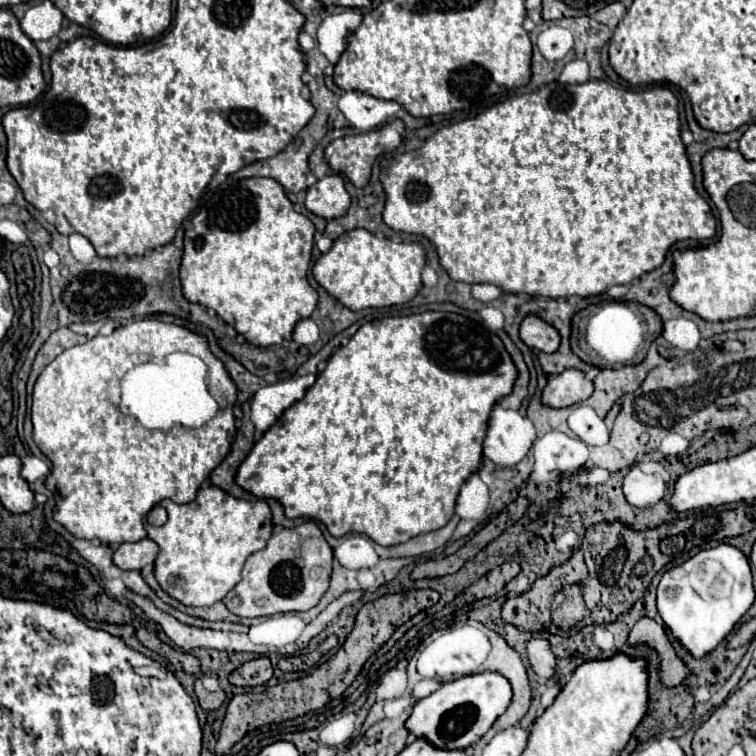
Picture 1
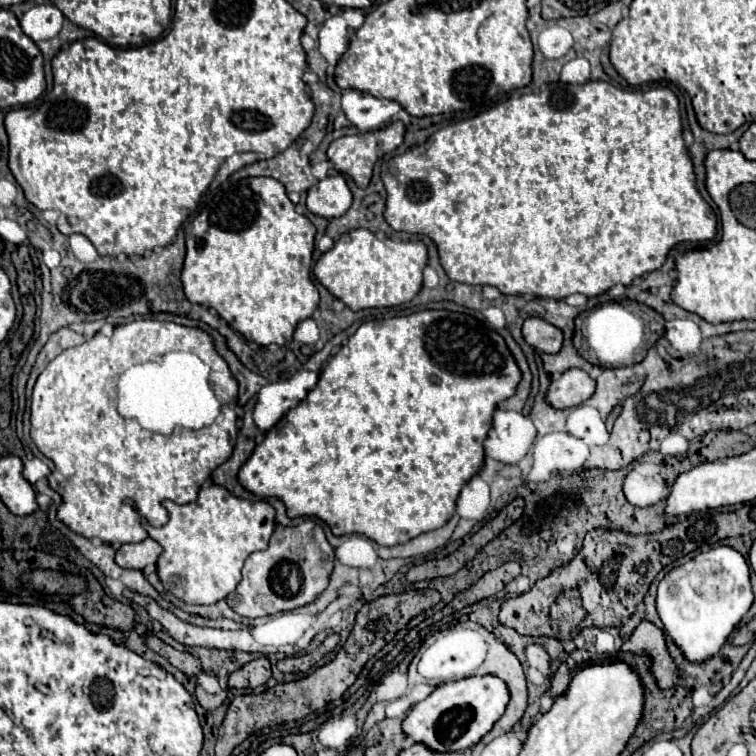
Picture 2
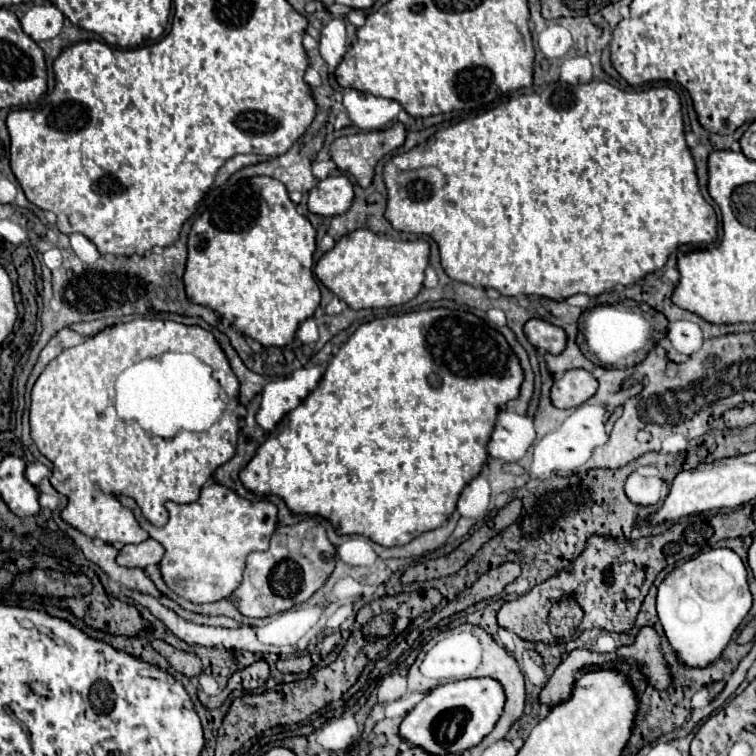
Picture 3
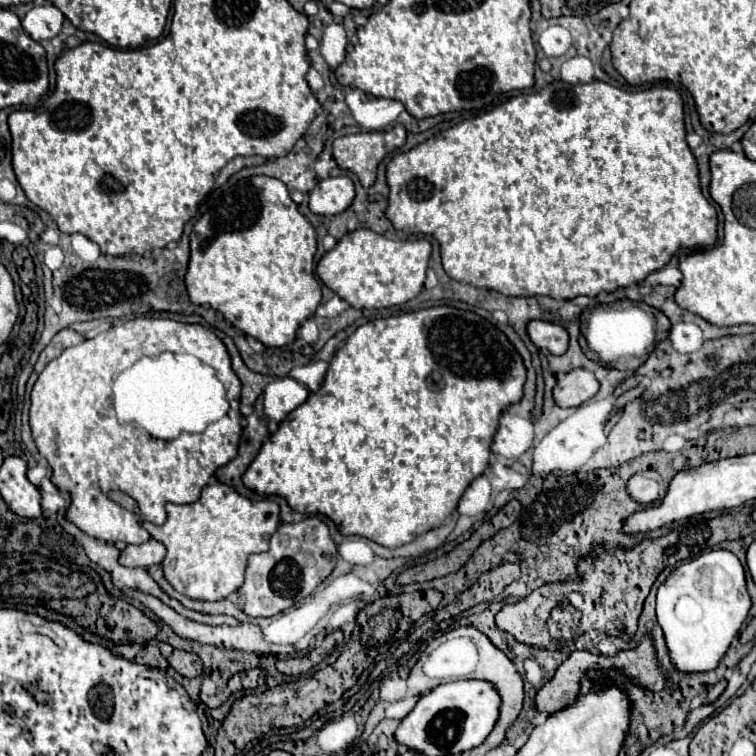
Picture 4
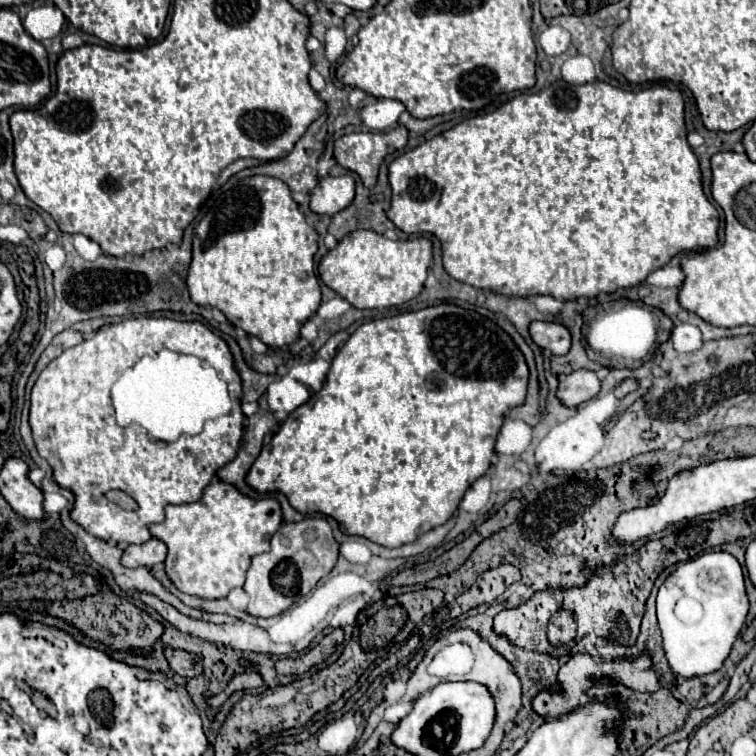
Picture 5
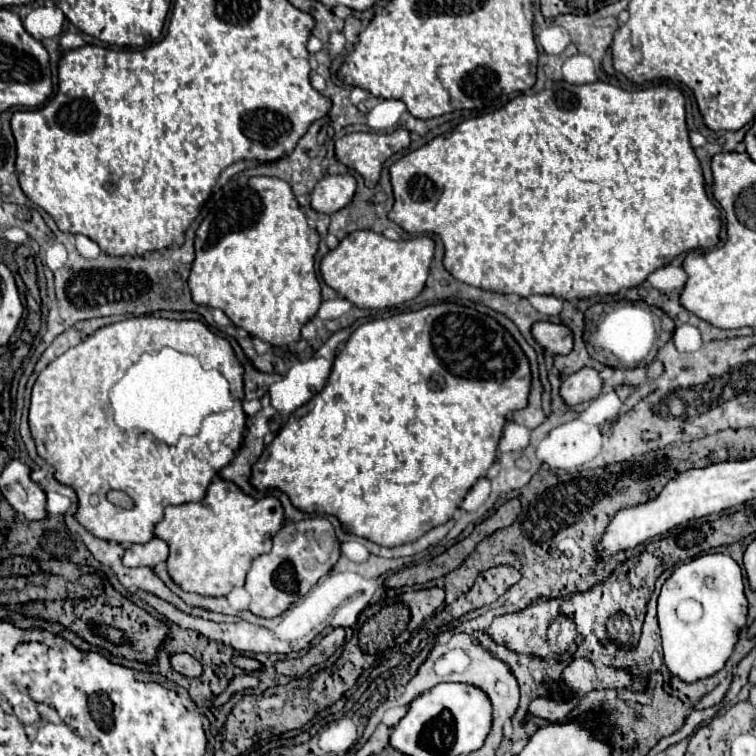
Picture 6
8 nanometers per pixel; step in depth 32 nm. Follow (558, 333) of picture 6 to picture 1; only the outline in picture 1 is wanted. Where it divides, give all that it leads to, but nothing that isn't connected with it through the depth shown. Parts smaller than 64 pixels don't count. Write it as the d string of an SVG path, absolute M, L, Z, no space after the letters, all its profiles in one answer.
M526 316L520 326L520 338L534 350L552 354L560 346L560 332L538 316Z

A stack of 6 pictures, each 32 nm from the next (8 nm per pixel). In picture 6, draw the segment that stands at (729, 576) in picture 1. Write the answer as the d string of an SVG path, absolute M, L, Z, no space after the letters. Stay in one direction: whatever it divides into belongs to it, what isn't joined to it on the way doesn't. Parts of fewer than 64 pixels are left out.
M704 554L676 568L674 574L664 582L658 598L658 620L660 620L660 632L662 632L664 662L672 672L672 676L690 684L720 672L738 642L740 630L746 626L746 612L748 612L748 602L744 596L742 570L730 556Z

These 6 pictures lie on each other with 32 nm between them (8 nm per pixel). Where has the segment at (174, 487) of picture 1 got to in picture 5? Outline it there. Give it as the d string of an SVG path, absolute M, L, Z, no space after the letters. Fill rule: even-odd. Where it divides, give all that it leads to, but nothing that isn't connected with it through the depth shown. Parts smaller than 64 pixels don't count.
M133 316L68 348L40 372L32 388L30 428L38 454L54 470L54 480L76 496L72 520L100 540L144 544L152 538L148 526L164 520L166 504L198 502L210 478L234 460L244 432L240 398L242 380L224 338L216 336L202 322ZM164 348L198 356L204 366L218 370L228 382L232 398L232 408L222 416L208 418L200 434L180 436L172 444L156 440L148 432L140 432L140 428L120 428L110 396L112 386L120 380L120 372L132 368L140 356ZM114 488L130 494L138 508L128 512L108 502L106 492Z

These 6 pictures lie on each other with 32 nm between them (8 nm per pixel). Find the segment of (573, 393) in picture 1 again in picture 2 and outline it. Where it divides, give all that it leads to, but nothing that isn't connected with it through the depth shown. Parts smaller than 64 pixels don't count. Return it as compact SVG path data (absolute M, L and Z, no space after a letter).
M572 368L552 378L546 400L554 408L572 408L588 400L594 394L594 390L596 390L596 380L590 378L588 372Z

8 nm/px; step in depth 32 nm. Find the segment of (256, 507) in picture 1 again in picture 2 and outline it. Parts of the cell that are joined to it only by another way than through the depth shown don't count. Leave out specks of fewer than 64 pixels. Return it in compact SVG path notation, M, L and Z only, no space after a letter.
M212 482L202 486L196 502L176 504L176 502L166 500L164 508L170 514L168 524L164 524L160 528L150 526L146 520L142 520L142 524L148 532L148 536L164 548L162 556L158 558L158 576L160 576L162 584L174 596L178 596L180 600L190 602L190 604L214 604L218 600L224 600L238 586L238 582L242 578L240 572L242 572L244 560L252 552L268 548L268 540L270 540L274 526L276 526L276 512L266 500L250 502L250 500L234 496L226 488L212 484Z

